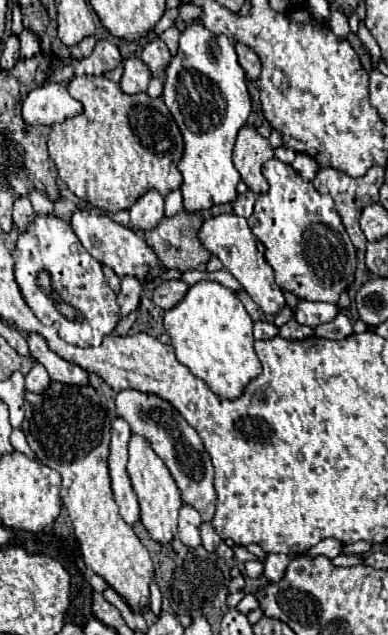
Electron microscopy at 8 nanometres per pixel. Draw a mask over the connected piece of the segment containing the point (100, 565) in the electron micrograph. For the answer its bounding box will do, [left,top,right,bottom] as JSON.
[21,381,153,613]

